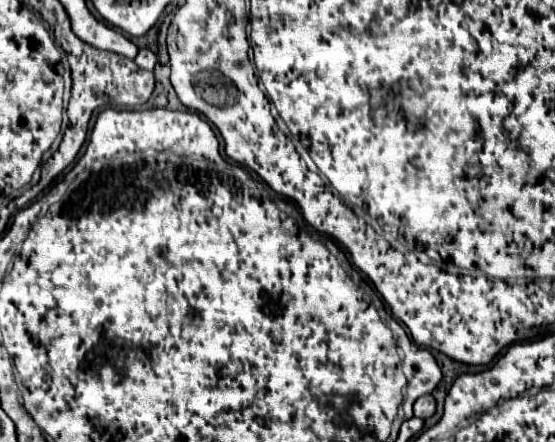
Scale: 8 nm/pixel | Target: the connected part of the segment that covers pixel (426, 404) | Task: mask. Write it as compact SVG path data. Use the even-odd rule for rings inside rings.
M424 395L414 403L414 415L420 419L428 419L432 417L436 411L436 401L432 395Z

